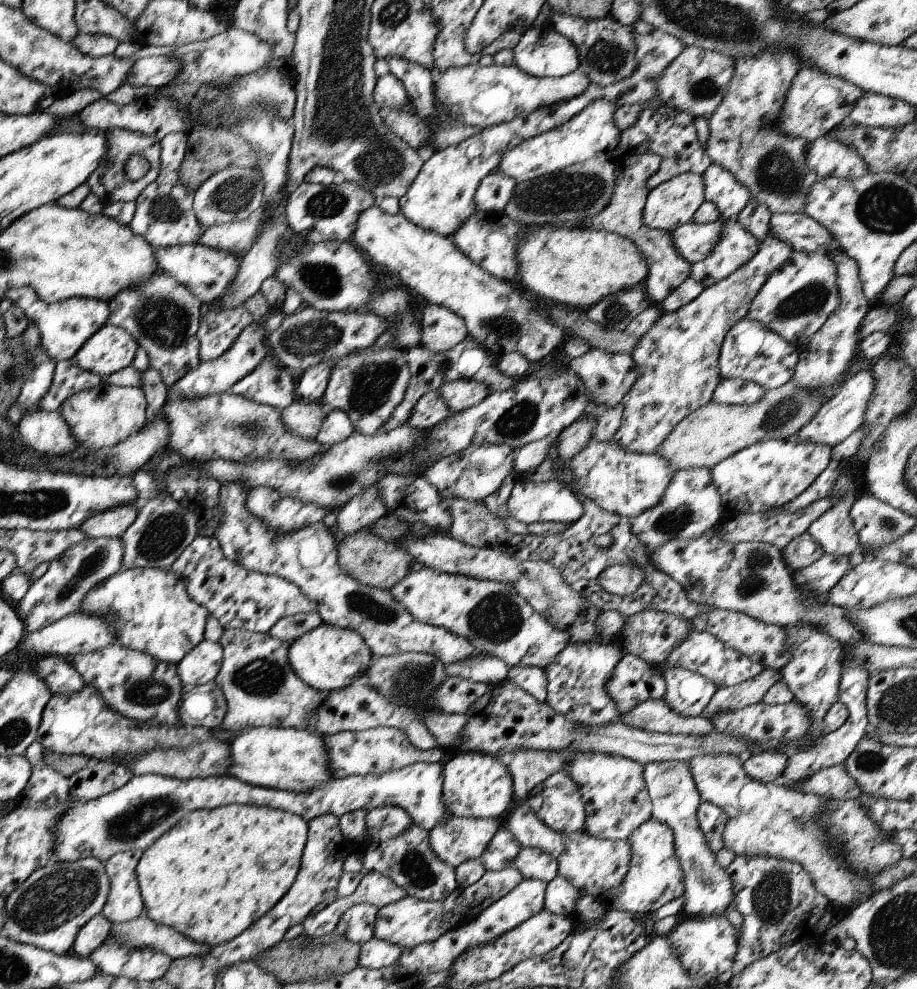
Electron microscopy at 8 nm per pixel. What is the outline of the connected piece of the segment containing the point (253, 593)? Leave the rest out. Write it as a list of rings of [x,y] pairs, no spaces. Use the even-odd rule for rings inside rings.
[[[196,535],[167,571],[183,578],[187,596],[203,606],[224,629],[245,629],[263,634],[281,617],[316,610],[316,604],[305,597],[293,583],[275,574],[250,571],[236,562],[228,561],[213,536]]]

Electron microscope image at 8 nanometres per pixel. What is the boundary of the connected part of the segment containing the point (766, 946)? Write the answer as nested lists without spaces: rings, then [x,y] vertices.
[[[735,855],[727,866],[726,873],[731,879],[732,893],[734,894],[731,906],[743,916],[741,934],[739,934],[737,940],[736,953],[732,964],[733,973],[741,972],[747,965],[768,954],[777,952],[781,947],[803,939],[817,940],[820,937],[819,931],[815,929],[815,924],[830,905],[827,898],[817,892],[811,882],[810,874],[805,872],[798,862],[763,855]]]

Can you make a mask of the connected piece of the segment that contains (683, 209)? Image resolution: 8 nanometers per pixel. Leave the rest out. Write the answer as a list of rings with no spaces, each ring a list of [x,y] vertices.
[[[692,171],[678,174],[658,184],[647,193],[646,201],[642,208],[641,221],[650,229],[670,232],[678,226],[691,221],[693,213],[701,206],[703,201],[705,201],[705,197],[701,173]]]

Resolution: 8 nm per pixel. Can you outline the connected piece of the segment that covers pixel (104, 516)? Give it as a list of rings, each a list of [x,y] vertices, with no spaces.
[[[129,505],[117,507],[92,514],[79,525],[78,529],[88,539],[120,537],[134,521],[137,513],[134,507]]]

